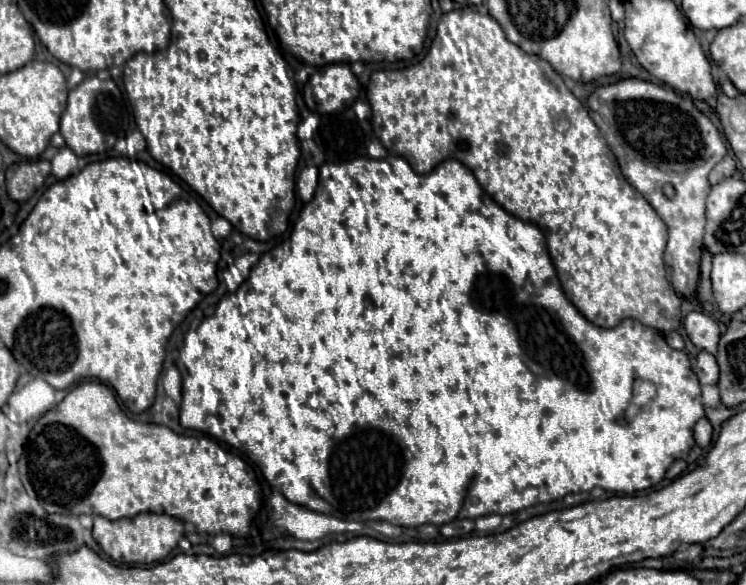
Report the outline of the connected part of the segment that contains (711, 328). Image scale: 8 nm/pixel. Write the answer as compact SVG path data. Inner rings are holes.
M694 310L684 318L684 328L694 346L698 346L700 350L708 350L710 354L716 354L720 328L710 316Z

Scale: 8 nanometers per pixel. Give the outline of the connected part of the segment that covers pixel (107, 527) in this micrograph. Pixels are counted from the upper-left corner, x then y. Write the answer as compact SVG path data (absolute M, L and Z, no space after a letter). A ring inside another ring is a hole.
M138 514L134 518L120 518L120 520L108 520L104 516L94 516L94 540L100 544L100 548L118 564L154 564L166 558L180 542L184 534L184 524L172 516L166 514Z

